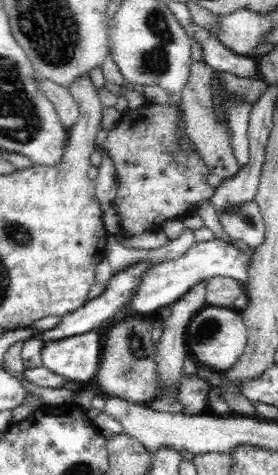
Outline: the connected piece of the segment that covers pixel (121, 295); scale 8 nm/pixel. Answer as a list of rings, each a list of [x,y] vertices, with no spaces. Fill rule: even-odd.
[[[141,260],[141,262],[135,262],[127,268],[123,268],[121,272],[113,274],[111,278],[106,282],[103,292],[87,301],[81,308],[67,314],[63,317],[61,322],[55,326],[55,328],[49,330],[43,330],[43,343],[49,343],[51,340],[61,340],[69,338],[69,336],[77,336],[85,334],[86,332],[91,332],[97,330],[98,326],[103,323],[107,323],[125,310],[126,304],[132,299],[132,296],[136,293],[136,288],[139,282],[139,279],[142,277],[142,274],[157,262],[149,262],[148,260]]]

